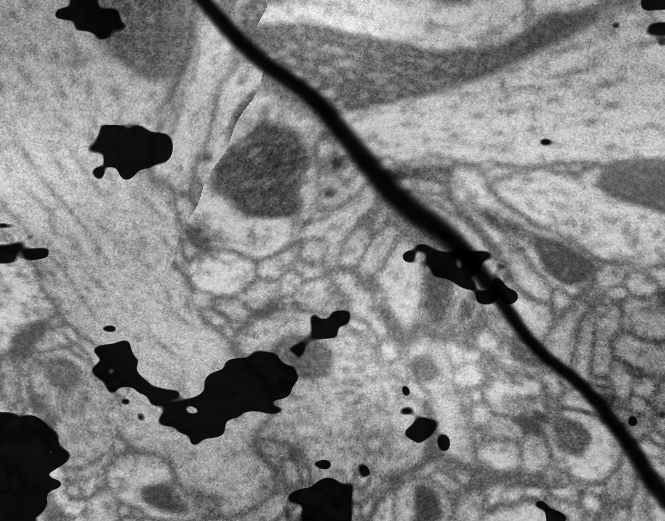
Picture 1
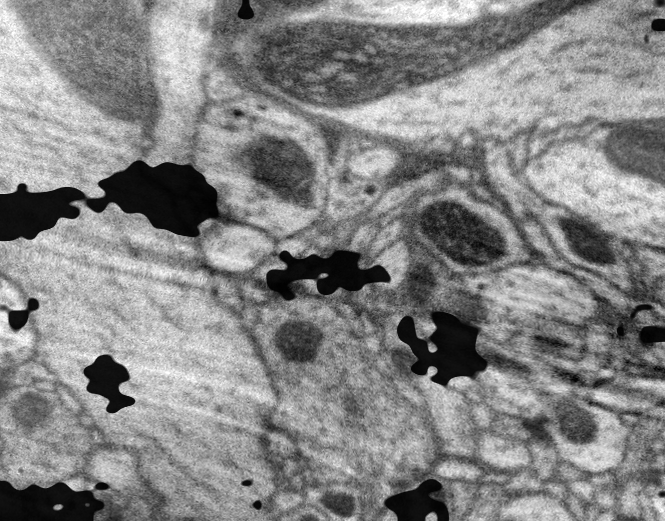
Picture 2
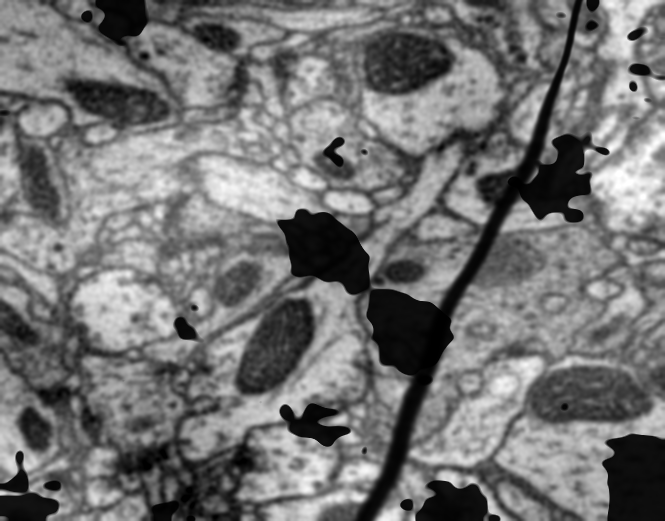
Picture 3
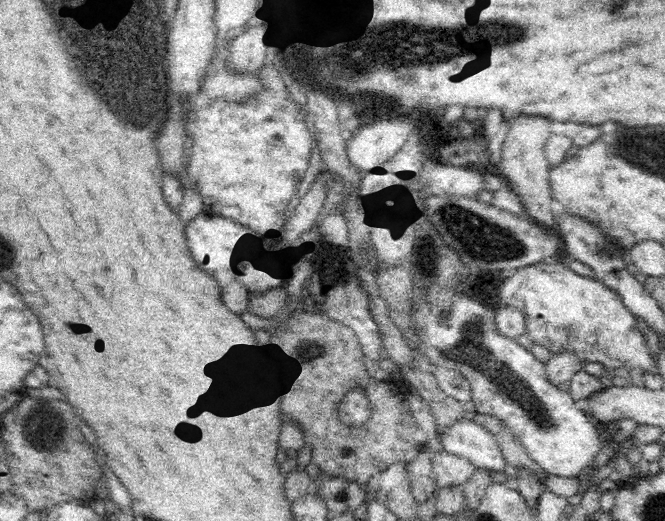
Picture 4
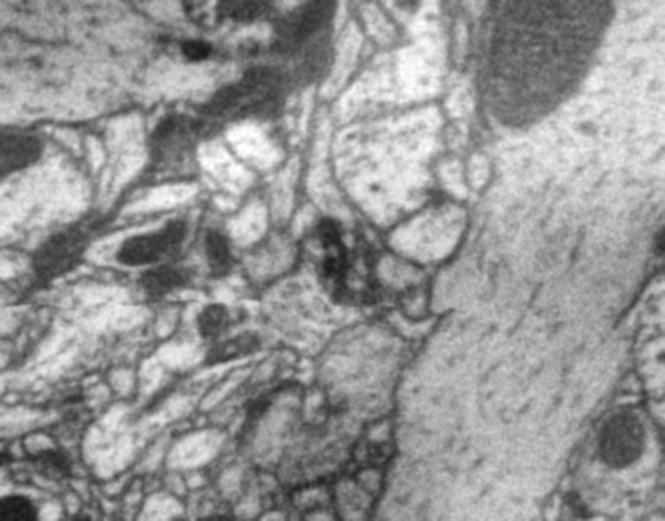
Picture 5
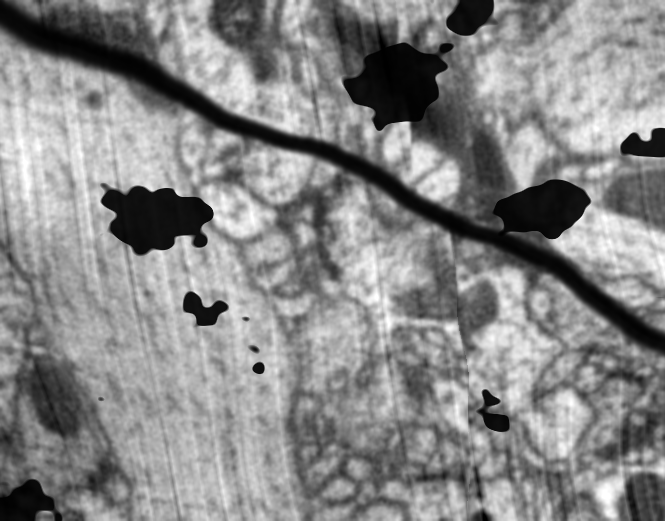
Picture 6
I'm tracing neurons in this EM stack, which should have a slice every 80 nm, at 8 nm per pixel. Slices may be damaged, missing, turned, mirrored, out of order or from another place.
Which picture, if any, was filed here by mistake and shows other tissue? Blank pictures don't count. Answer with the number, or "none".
3

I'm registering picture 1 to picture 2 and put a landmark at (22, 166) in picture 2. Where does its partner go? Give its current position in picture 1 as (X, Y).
(43, 161)

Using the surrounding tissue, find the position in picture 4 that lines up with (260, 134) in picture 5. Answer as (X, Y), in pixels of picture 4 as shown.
(384, 127)

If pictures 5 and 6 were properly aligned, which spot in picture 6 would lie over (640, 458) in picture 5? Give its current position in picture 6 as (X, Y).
(35, 420)

